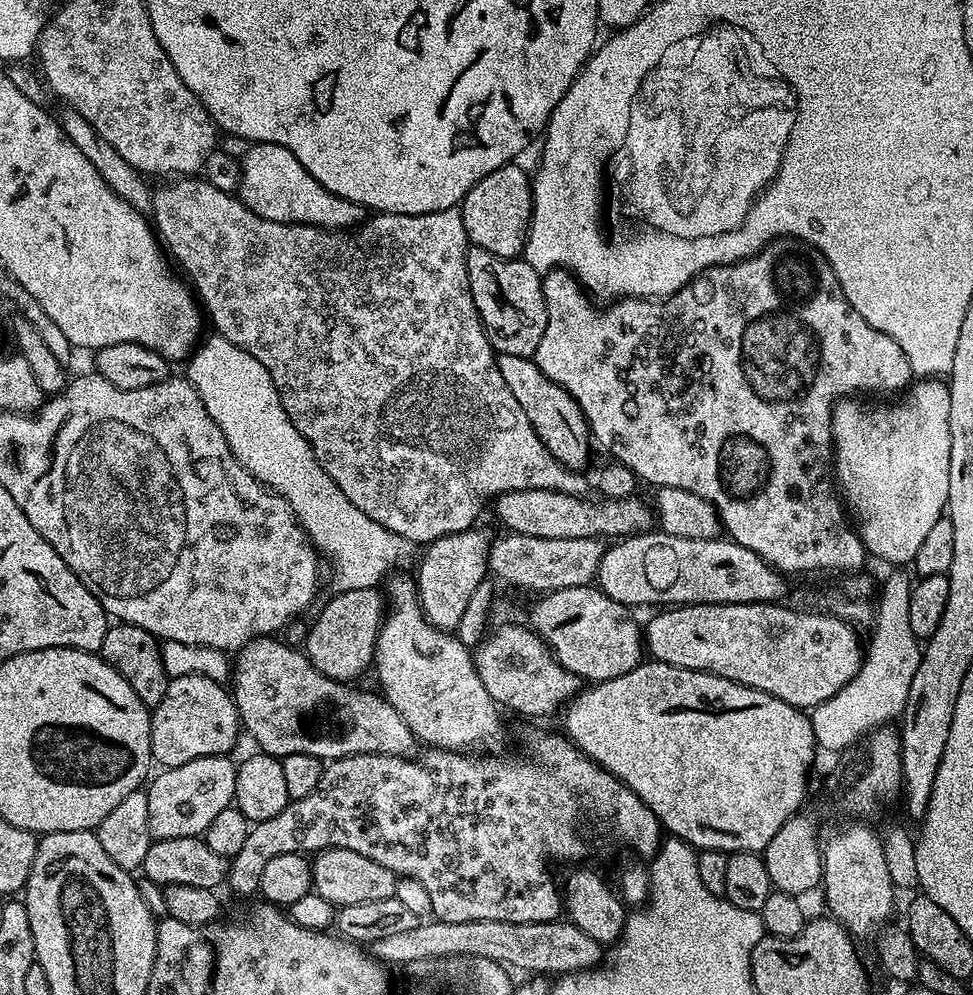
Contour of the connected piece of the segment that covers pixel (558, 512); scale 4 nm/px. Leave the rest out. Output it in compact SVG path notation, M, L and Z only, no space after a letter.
M514 490L504 492L495 497L496 516L505 524L509 533L517 532L534 538L623 538L638 532L649 531L654 524L654 512L647 504L644 505L640 498L627 496L625 500L606 500L596 498L588 500L584 496L571 496L562 494L558 490Z

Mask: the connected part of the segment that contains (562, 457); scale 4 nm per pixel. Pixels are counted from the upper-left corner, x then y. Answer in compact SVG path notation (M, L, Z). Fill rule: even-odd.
M497 353L494 362L546 448L569 471L581 471L588 460L592 439L588 420L573 396L557 383L551 382L550 378L546 378L529 357Z

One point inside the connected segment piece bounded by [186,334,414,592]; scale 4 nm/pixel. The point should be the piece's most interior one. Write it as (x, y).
(237, 391)

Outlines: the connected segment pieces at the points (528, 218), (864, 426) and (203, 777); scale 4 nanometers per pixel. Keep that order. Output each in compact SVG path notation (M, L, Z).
M513 162L494 170L494 174L486 174L459 205L469 241L503 260L517 259L523 253L528 223L532 221L532 182L529 173L524 173L518 165Z
M920 378L903 393L901 404L867 404L864 398L844 398L832 410L832 446L834 449L834 479L847 511L854 517L860 540L871 555L885 559L893 566L904 566L915 561L926 533L934 527L940 516L945 515L950 494L950 390L940 378Z
M207 756L194 758L194 762L186 762L186 766L166 768L151 777L147 785L148 805L150 806L150 834L153 840L166 838L186 838L187 836L203 837L210 822L222 810L233 807L236 799L237 765L231 764L228 756Z

